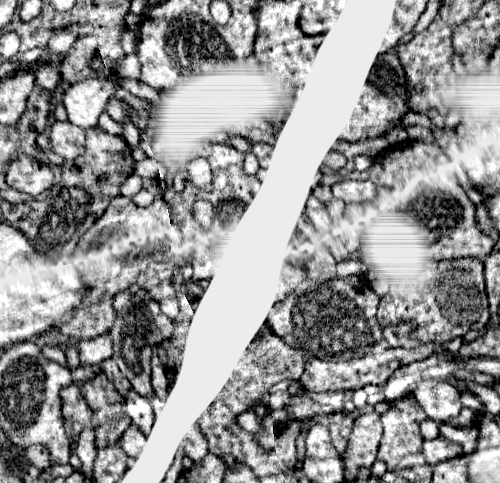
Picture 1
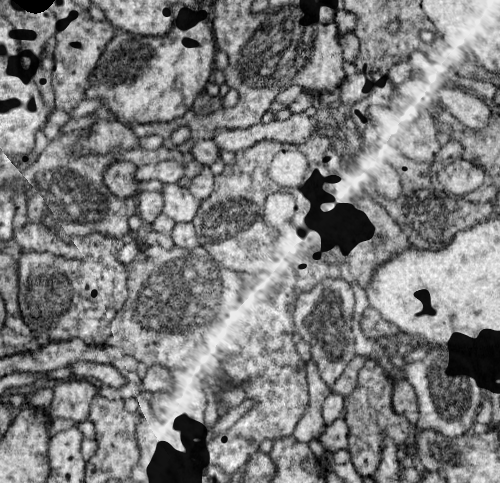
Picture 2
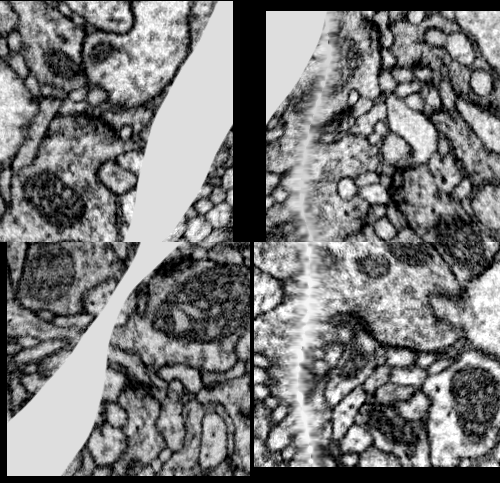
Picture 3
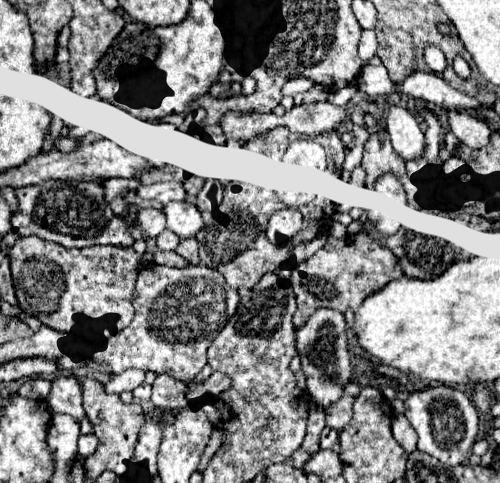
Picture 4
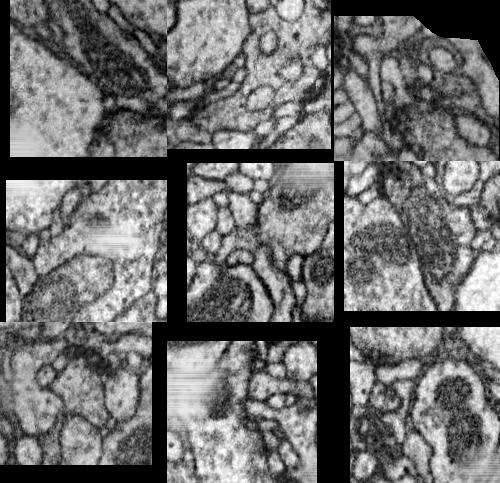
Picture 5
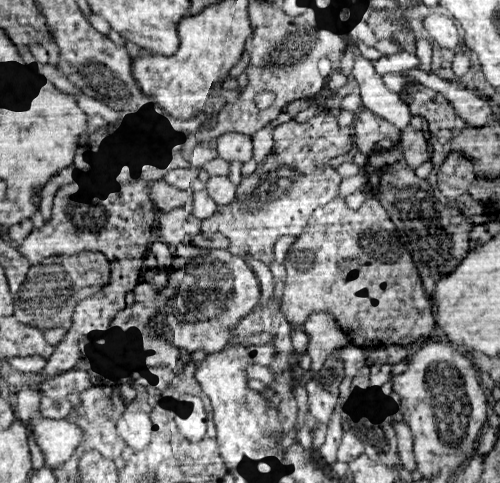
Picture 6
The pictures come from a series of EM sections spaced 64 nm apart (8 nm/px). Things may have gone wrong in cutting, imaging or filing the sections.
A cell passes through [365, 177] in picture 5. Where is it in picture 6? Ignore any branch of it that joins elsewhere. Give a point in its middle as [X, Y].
[355, 183]

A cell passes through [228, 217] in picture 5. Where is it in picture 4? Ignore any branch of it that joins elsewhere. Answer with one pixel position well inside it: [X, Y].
[182, 218]

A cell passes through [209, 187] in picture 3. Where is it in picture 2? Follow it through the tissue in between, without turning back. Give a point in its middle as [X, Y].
[169, 172]

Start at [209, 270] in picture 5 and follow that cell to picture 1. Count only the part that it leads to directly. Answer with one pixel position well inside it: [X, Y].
[336, 325]

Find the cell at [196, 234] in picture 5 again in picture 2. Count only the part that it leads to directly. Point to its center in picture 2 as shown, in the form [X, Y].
[150, 204]

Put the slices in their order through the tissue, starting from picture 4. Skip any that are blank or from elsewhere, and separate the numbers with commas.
4, 2, 1, 3, 6, 5

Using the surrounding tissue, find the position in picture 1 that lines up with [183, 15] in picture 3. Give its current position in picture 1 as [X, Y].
[253, 23]

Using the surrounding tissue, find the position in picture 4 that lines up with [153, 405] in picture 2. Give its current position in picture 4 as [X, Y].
[160, 417]

